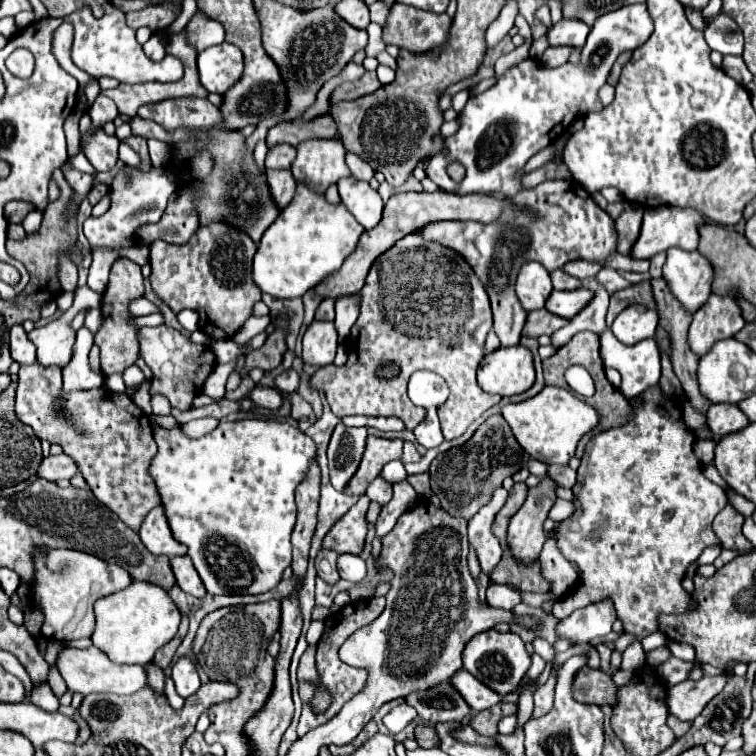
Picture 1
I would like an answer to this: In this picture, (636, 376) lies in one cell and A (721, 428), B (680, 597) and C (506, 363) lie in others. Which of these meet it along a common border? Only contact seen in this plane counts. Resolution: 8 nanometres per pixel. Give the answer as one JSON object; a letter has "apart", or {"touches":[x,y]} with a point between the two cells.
{"A":"apart","B":{"touches":[649,389]},"C":"apart"}

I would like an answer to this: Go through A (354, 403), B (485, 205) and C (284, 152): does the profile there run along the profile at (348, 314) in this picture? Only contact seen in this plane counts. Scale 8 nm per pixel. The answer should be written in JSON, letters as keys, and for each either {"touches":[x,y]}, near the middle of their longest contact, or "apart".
{"A":{"touches":[356,318]},"B":{"touches":[346,295]},"C":"apart"}

